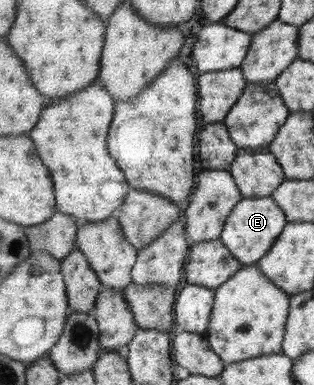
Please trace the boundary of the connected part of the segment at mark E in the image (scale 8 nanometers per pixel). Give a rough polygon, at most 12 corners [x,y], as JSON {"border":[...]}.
{"border":[[272,197],[243,198],[220,239],[244,265],[270,254],[289,220]]}

